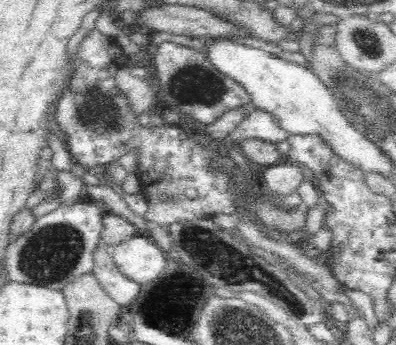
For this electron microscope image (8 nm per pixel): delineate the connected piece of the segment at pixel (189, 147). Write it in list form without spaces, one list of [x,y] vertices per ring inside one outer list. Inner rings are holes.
[[[96,28],[91,29],[78,45],[78,53],[74,60],[75,70],[71,79],[65,85],[61,95],[53,106],[52,119],[57,129],[68,133],[67,146],[74,160],[85,167],[94,165],[108,166],[112,161],[123,157],[132,149],[137,149],[136,173],[140,179],[140,185],[144,188],[144,194],[148,198],[147,212],[144,215],[150,226],[166,227],[178,219],[191,220],[196,217],[210,216],[215,213],[226,213],[226,215],[239,215],[239,203],[237,192],[235,195],[228,192],[228,183],[231,180],[235,188],[239,190],[235,176],[227,176],[224,172],[210,171],[208,166],[212,159],[219,153],[217,144],[201,147],[196,140],[186,136],[186,129],[180,125],[162,124],[156,128],[152,126],[142,127],[137,118],[126,106],[126,99],[120,94],[115,84],[115,73],[121,68],[122,63],[117,51],[117,45],[112,37],[104,35]],[[159,194],[169,194],[174,199],[165,202],[159,201]]]

